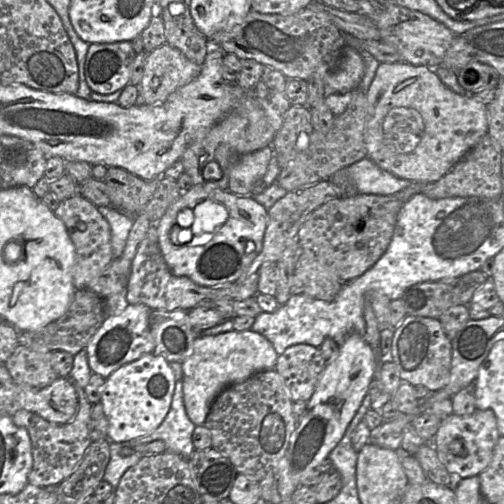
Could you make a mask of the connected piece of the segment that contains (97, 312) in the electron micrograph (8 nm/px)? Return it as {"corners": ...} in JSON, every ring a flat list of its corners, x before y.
{"corners":[[89,289,76,290,74,299,63,316,40,330,19,332,18,344,40,352,66,351,76,355,86,349,107,314,103,297]]}

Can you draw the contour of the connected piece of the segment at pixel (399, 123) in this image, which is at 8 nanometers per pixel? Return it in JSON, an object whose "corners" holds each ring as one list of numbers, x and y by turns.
{"corners":[[407,62,380,63,373,82,367,93,367,125,365,129,365,146,367,158,371,159,383,170,410,181,436,182,446,175,480,140,488,133,487,105,470,94,457,94,448,88,435,73,435,70,424,65,413,65]]}

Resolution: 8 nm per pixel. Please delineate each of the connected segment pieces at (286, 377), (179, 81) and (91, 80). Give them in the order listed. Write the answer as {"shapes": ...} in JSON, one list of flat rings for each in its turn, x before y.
{"shapes":[[[296,344,278,355,274,370,293,402,307,402,314,393,325,366,326,361,318,347]],[[167,43,148,53,140,83,145,104,163,103,178,88,195,79,201,70]],[[129,41,89,44,84,72,90,89,102,95,123,89,130,83,135,55]]]}

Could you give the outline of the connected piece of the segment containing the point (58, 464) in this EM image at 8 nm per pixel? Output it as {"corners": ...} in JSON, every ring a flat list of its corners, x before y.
{"corners":[[73,381,72,383,78,395,78,411,69,423,49,422,40,415,25,409,18,410,12,416,13,422,19,427,26,428,30,435,33,466,28,475,28,481,34,486,59,485,74,472,92,443,89,433,92,404,86,396,85,389]]}

